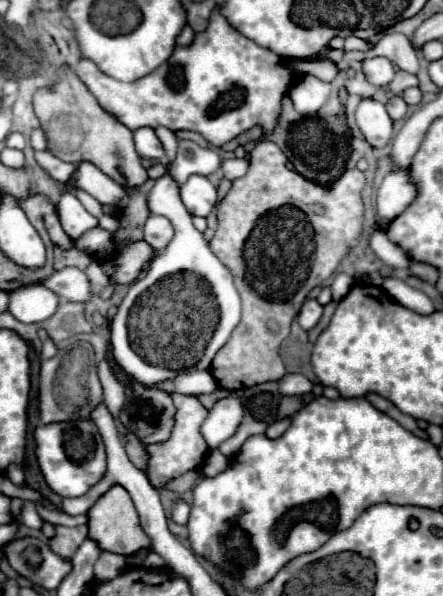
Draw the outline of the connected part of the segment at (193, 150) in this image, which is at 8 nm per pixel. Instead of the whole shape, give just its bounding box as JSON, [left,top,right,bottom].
[171,141,221,185]

